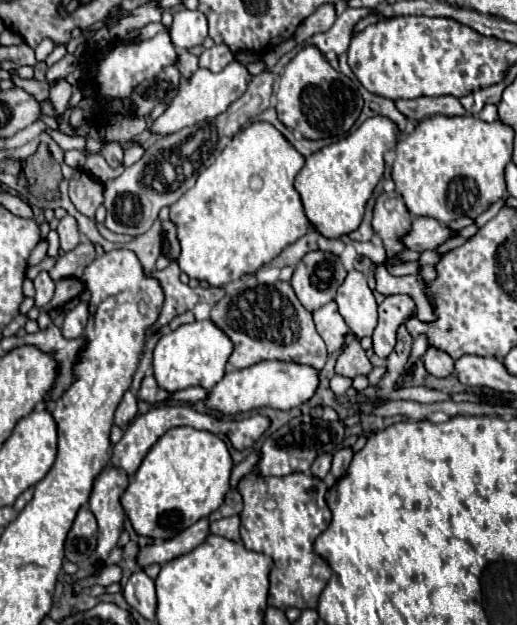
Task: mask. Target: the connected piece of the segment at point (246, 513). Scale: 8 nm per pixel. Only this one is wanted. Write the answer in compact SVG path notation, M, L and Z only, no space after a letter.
M296 471L284 477L258 477L248 473L240 481L244 509L240 513L240 537L247 549L266 553L274 565L270 571L268 605L278 609L316 609L318 597L332 571L314 553L314 539L330 525L332 513L326 505L326 483L314 475Z

